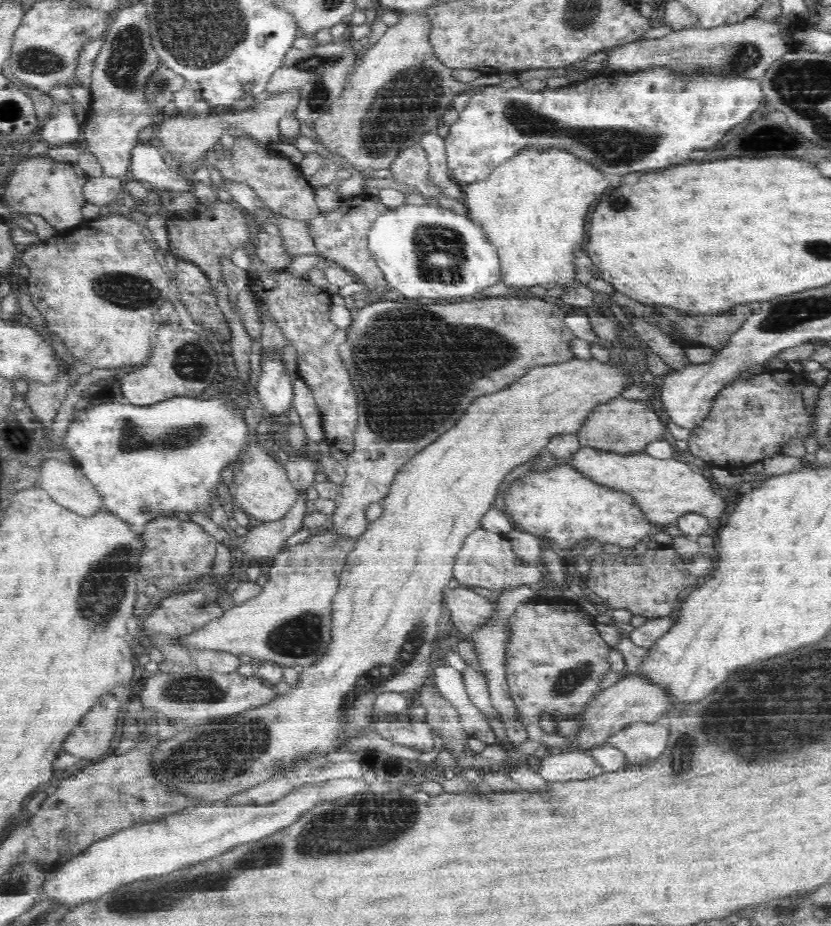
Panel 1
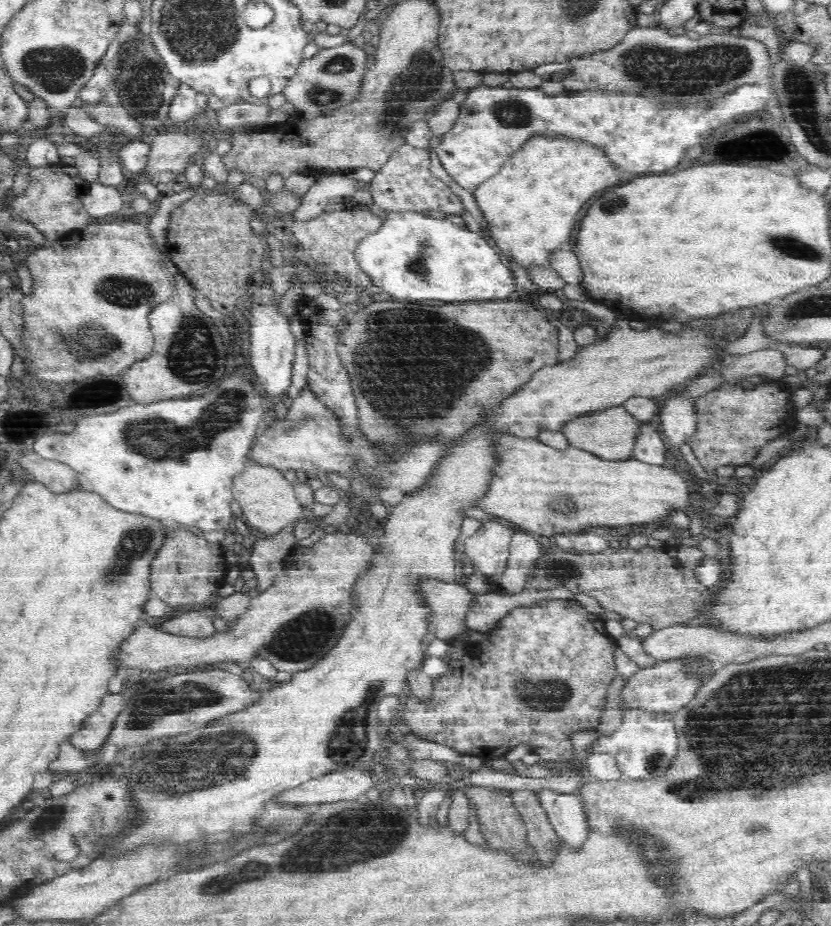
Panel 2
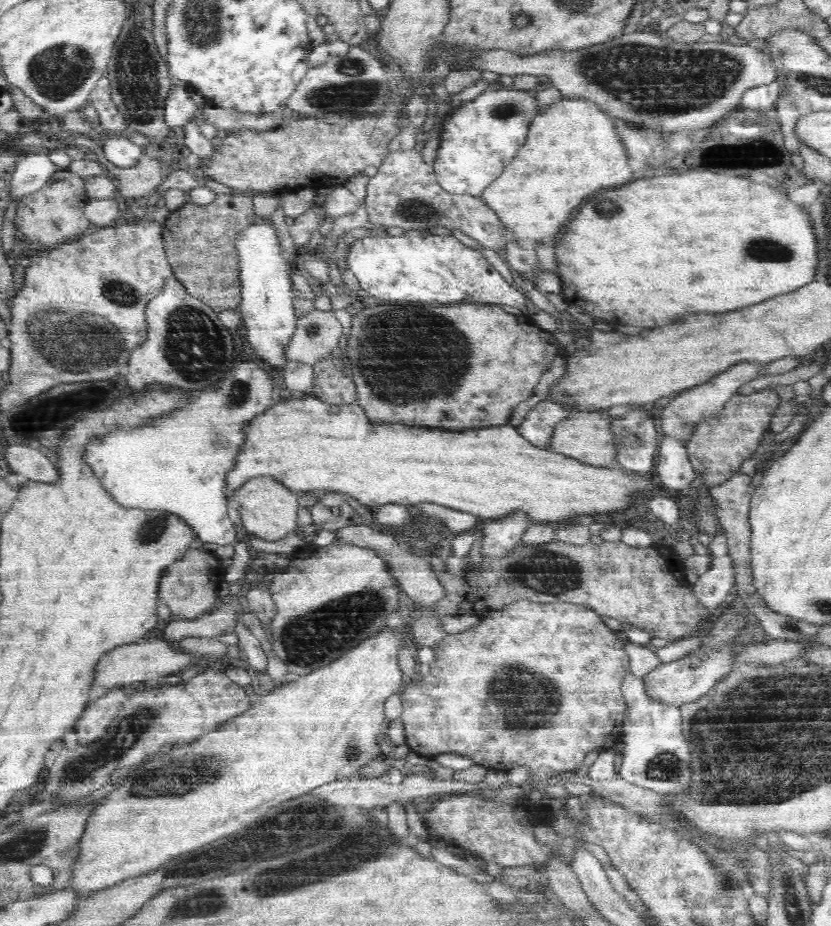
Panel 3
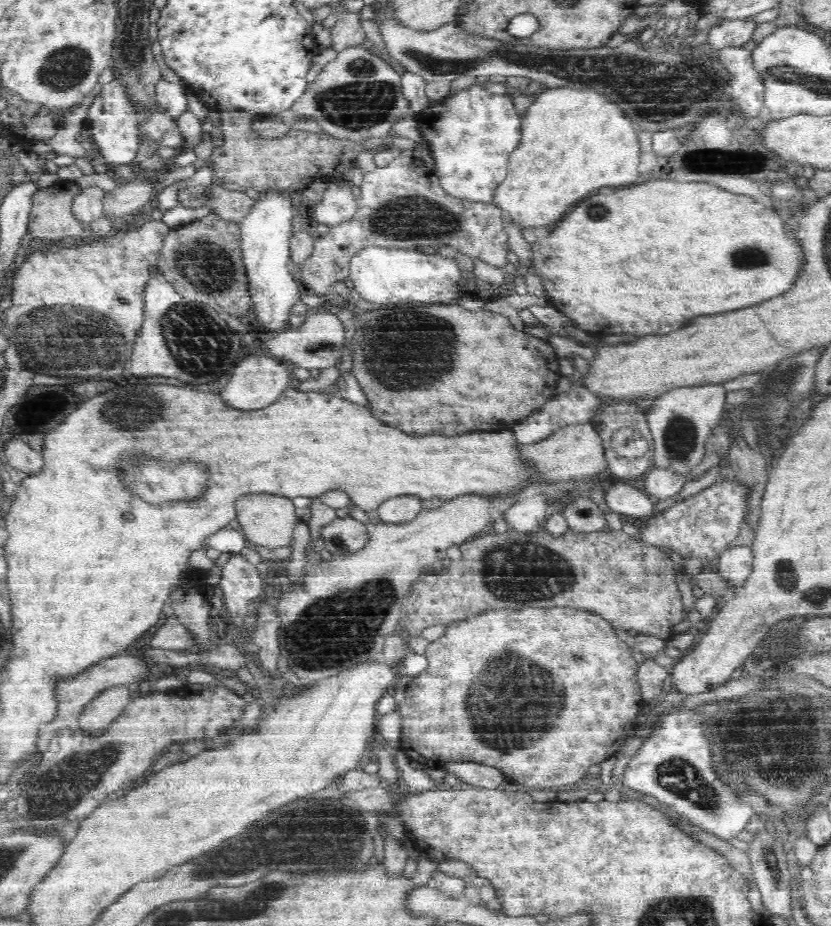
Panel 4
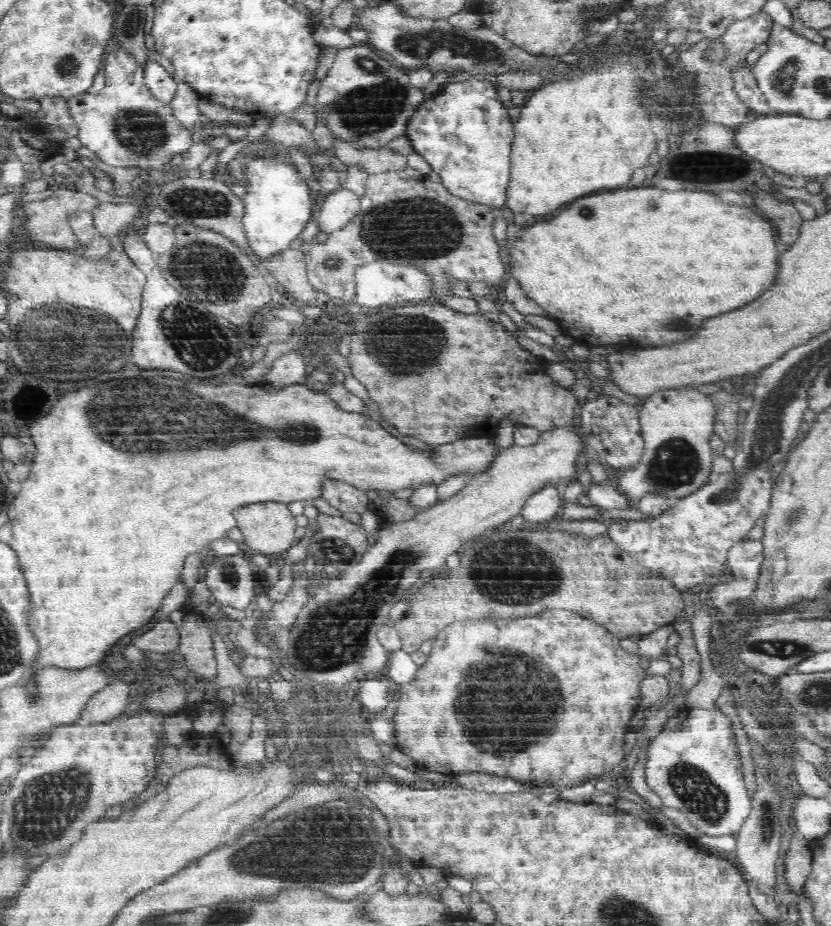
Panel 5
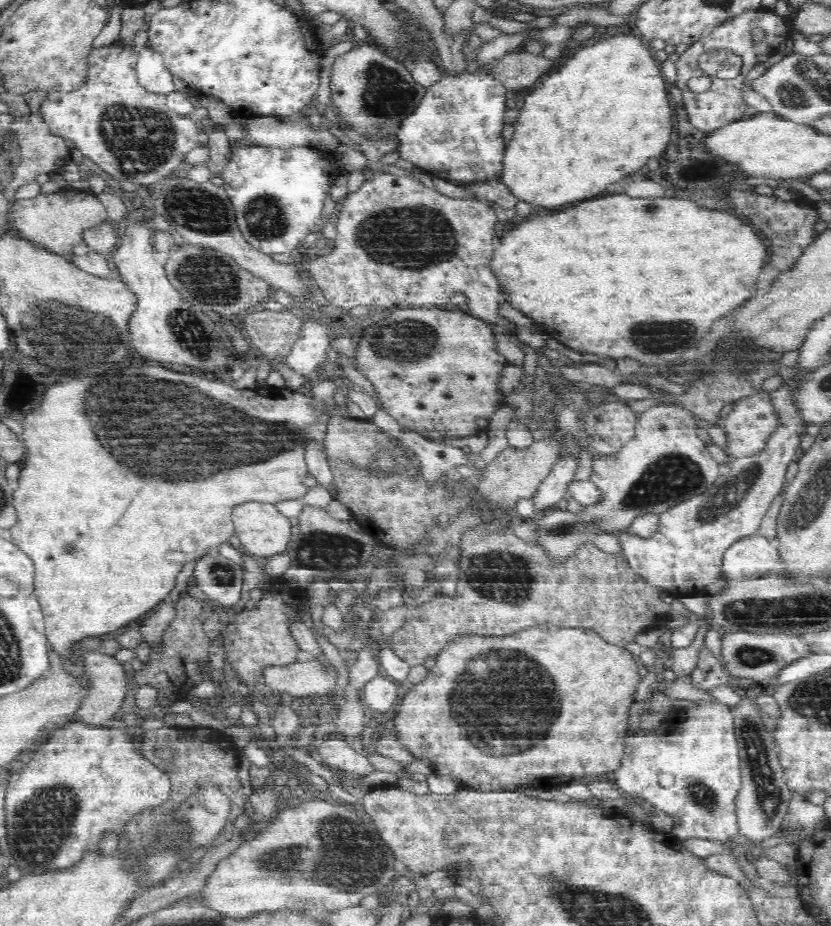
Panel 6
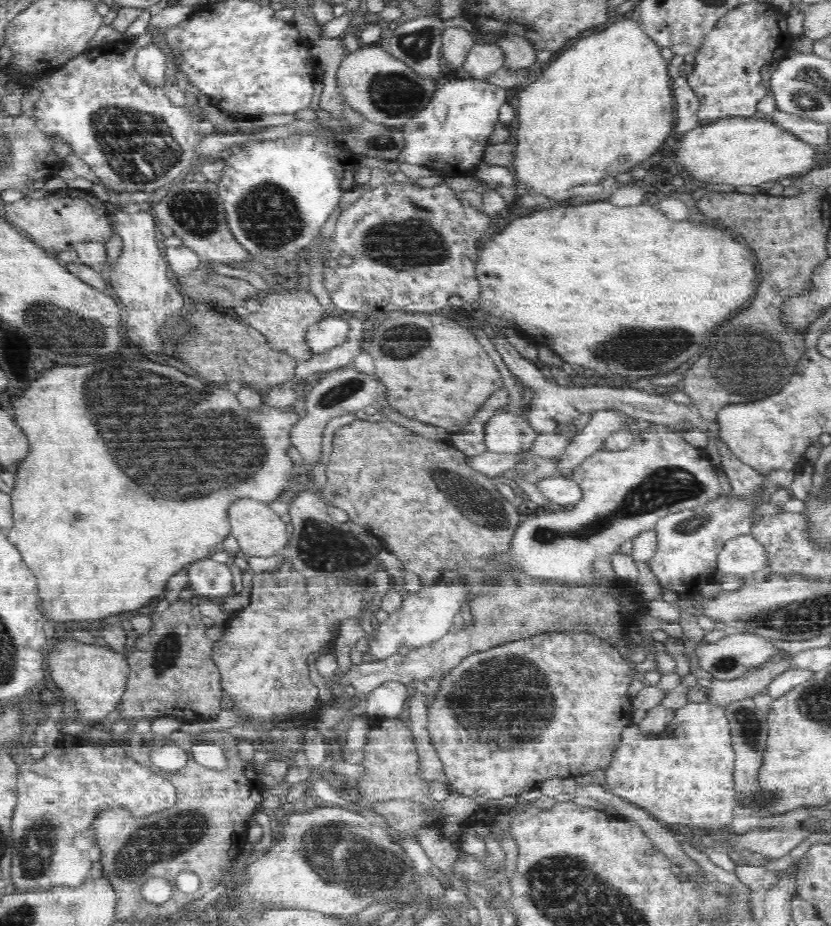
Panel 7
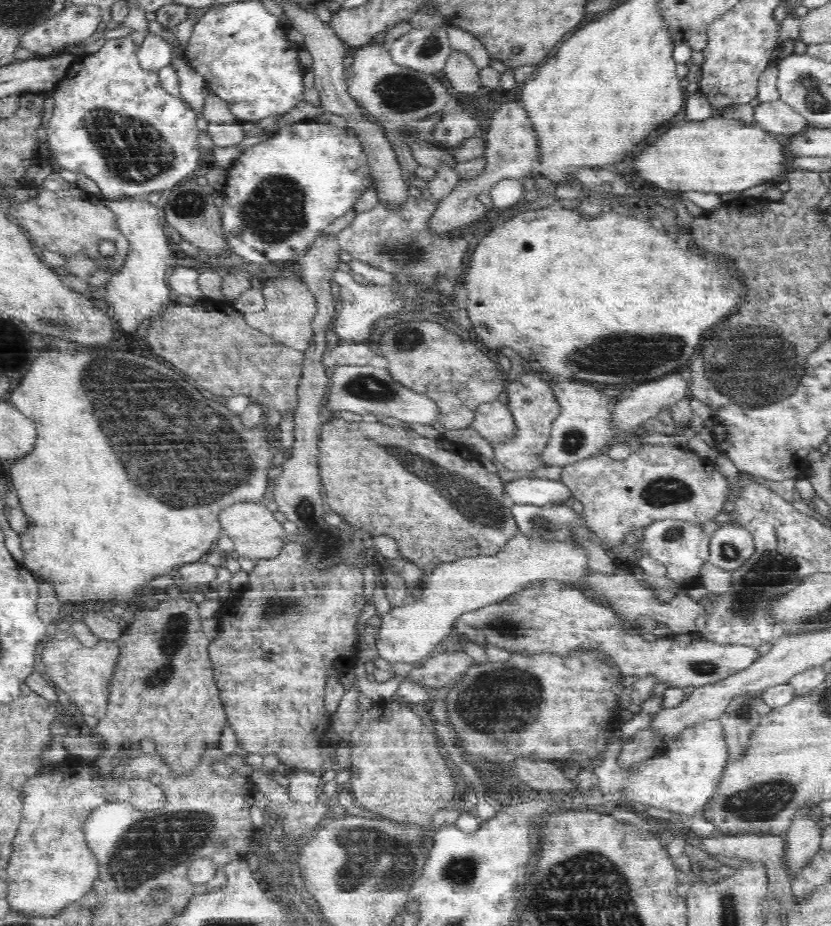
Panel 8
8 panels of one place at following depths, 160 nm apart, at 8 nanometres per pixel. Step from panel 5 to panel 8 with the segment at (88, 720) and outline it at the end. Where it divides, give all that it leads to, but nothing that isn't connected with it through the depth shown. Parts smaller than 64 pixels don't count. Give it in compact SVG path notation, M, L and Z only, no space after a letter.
M74 636L49 640L41 652L41 662L50 682L74 701L78 706L78 715L90 715L97 719L106 716L119 658L119 646L115 642L100 641L89 648Z

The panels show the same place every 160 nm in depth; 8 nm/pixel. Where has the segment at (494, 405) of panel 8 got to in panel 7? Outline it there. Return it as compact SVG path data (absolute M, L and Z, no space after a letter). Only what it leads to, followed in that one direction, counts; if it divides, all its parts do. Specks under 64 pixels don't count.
M500 411L485 427L486 448L490 452L518 455L530 451L539 432L525 416Z

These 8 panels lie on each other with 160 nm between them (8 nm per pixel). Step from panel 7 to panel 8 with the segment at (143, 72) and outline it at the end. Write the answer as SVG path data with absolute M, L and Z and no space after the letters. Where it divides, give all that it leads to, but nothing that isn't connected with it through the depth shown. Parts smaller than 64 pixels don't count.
M157 35L146 36L139 46L138 64L144 71L157 74L172 62L172 48L168 41Z

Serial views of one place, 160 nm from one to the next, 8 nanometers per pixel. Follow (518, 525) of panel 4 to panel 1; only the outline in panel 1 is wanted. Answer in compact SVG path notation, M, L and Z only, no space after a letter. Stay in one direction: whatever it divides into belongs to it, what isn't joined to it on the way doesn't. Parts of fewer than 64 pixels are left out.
M482 526L466 536L466 540L463 540L462 546L455 556L454 564L452 564L452 579L458 583L456 588L462 590L486 588L486 590L497 590L501 593L510 588L510 591L513 591L532 584L537 586L544 573L545 571L539 565L535 568L526 569L516 558L510 540L505 535L490 532Z

